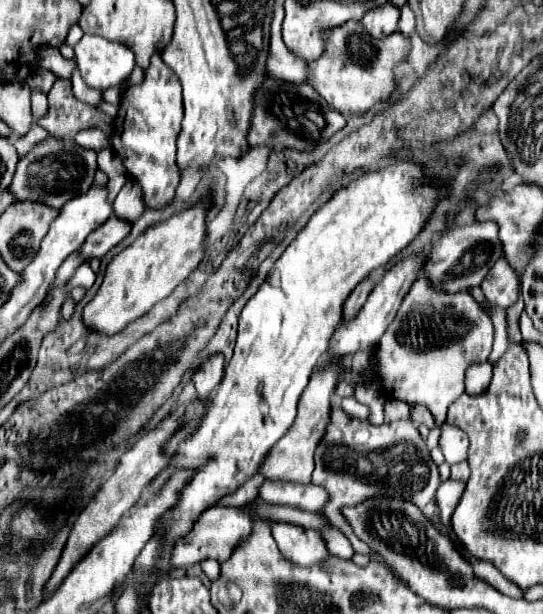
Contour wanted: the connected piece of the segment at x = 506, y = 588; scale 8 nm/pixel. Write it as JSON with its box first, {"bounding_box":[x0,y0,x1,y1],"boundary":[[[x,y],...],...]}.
{"bounding_box":[469,556,523,598],"boundary":[[[469,556],[469,562],[473,564],[473,568],[475,568],[475,574],[479,576],[479,578],[483,578],[485,582],[489,582],[493,588],[497,588],[499,592],[503,592],[503,594],[507,594],[507,596],[511,596],[511,598],[519,598],[521,594],[523,594],[523,590],[519,588],[519,586],[515,586],[511,580],[507,580],[497,568],[493,568],[489,562],[485,562],[485,560],[477,560],[477,558],[473,558],[473,556]]]}

